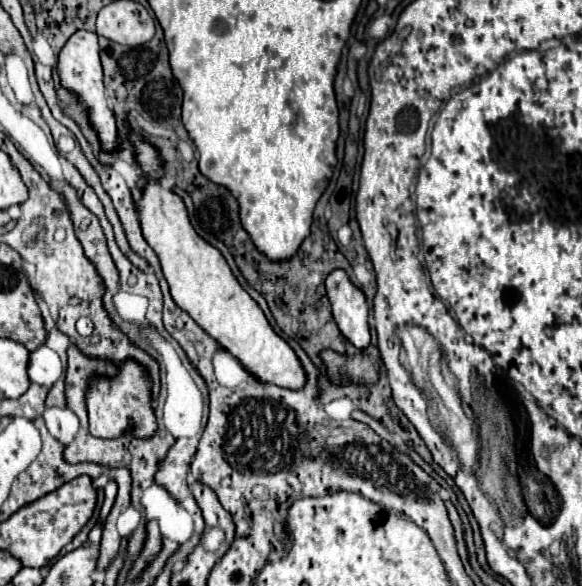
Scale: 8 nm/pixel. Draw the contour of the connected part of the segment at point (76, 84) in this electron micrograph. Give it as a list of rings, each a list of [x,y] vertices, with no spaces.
[[[79,30],[67,40],[67,44],[63,46],[63,50],[59,54],[59,78],[61,78],[61,84],[65,88],[77,92],[81,102],[87,106],[89,120],[95,126],[95,130],[103,142],[103,148],[113,150],[115,142],[117,142],[117,130],[115,130],[115,116],[107,104],[107,96],[105,96],[105,88],[103,88],[103,70],[101,70],[101,62],[99,62],[97,34]]]

